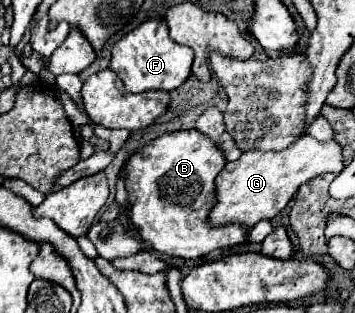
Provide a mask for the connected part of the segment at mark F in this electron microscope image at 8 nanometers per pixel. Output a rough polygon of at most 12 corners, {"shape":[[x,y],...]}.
{"shape":[[152,17],[114,43],[130,93],[174,91],[194,51]]}

